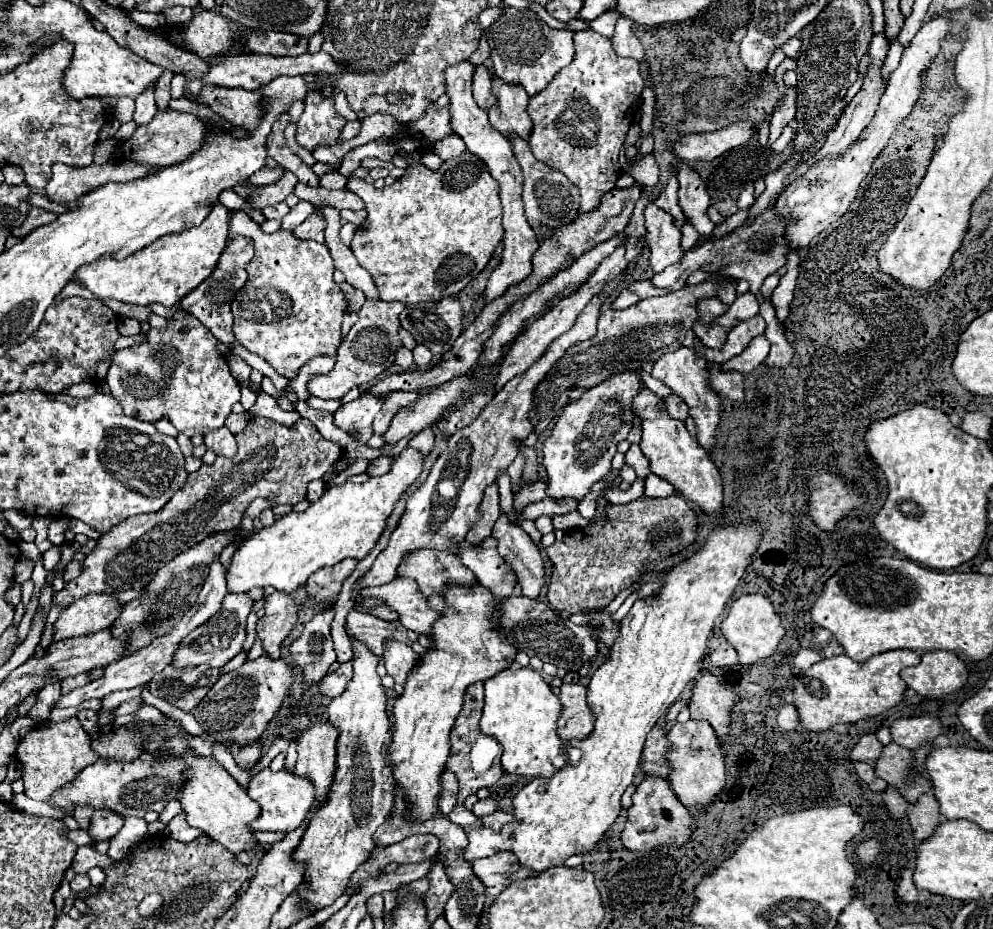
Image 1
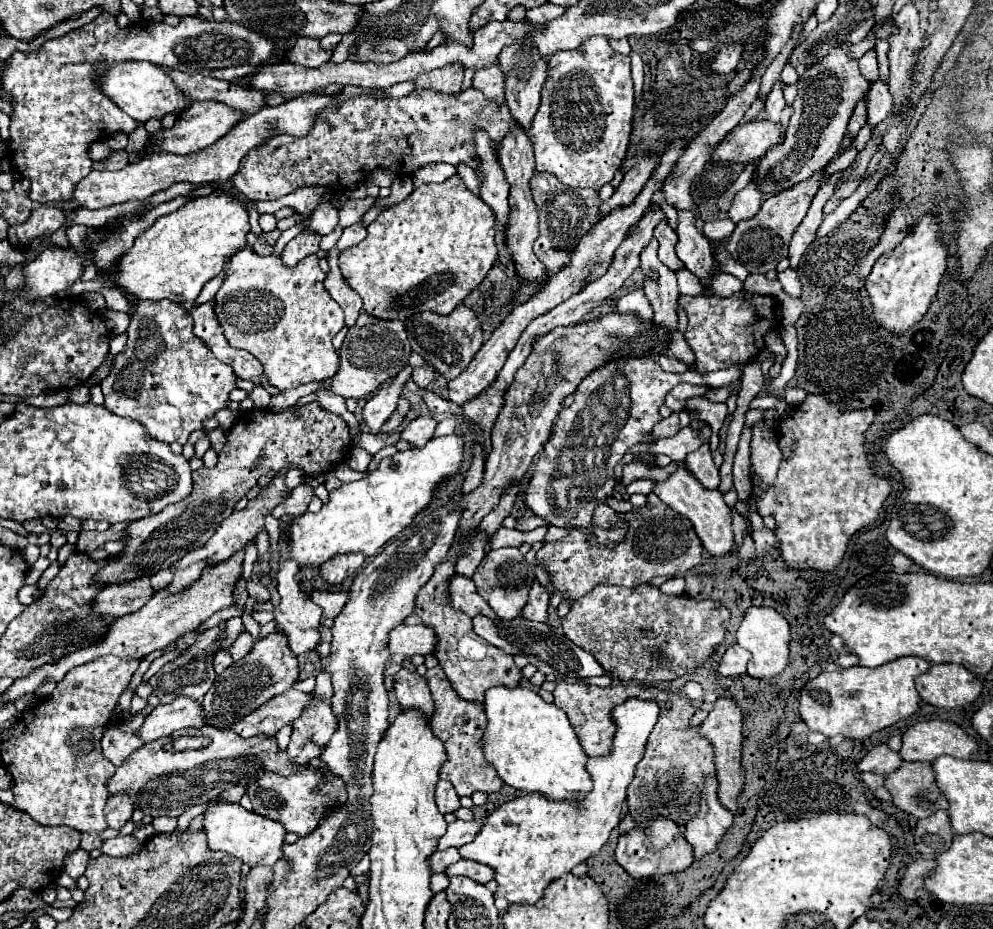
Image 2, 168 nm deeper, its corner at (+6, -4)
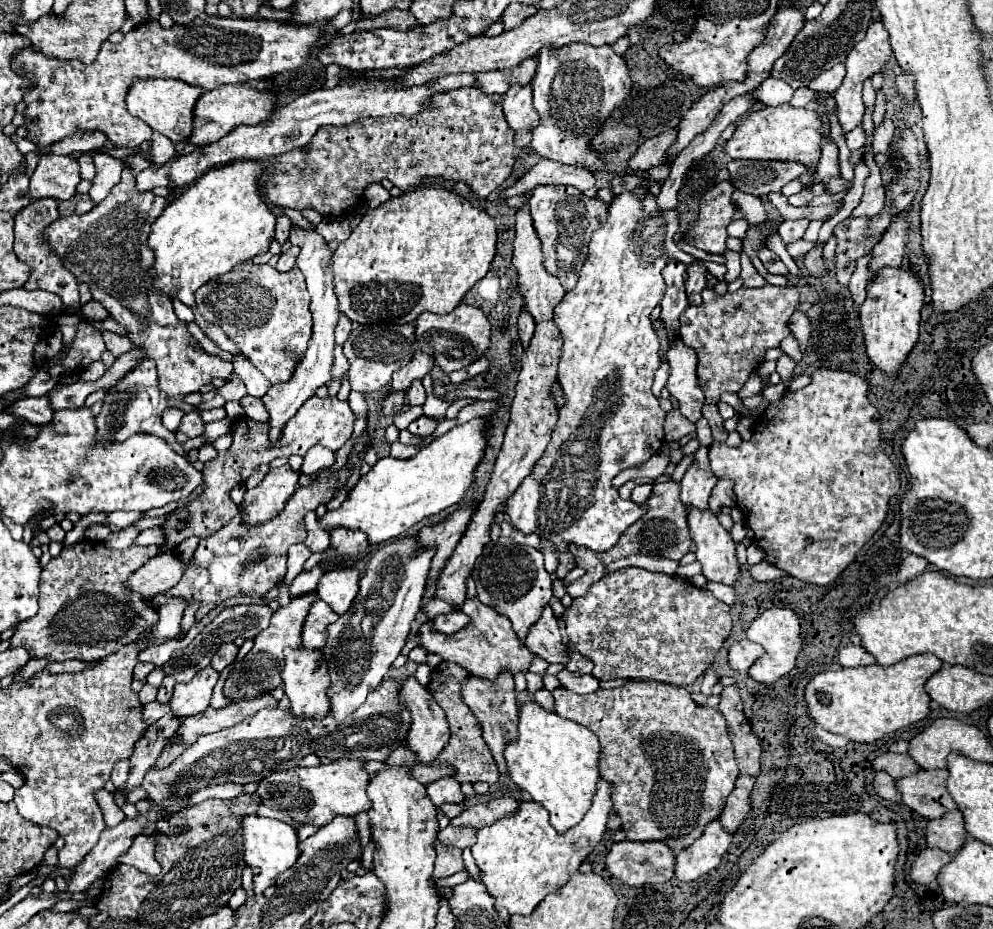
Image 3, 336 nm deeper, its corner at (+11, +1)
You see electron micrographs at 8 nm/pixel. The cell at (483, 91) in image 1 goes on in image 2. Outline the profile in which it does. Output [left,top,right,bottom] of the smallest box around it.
[472,65,504,105]

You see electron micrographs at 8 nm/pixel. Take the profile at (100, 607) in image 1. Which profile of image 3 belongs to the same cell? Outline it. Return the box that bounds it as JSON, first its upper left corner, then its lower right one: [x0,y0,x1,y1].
[129,552,187,598]

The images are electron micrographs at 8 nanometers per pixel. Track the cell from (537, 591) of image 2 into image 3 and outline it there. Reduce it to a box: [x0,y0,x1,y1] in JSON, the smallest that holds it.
[527,606,567,664]

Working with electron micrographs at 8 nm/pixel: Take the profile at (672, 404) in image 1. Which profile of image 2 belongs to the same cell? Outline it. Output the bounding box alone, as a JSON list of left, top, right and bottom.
[652,413,680,439]

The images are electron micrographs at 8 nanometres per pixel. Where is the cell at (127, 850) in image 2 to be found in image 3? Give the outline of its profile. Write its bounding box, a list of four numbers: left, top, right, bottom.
[121,836,161,876]

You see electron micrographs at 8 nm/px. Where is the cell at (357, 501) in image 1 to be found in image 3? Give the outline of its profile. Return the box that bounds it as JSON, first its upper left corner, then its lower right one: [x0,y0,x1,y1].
[319,418,493,544]

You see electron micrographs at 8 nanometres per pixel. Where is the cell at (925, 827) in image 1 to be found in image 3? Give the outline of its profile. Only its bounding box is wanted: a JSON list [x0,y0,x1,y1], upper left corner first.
[927,810,967,852]

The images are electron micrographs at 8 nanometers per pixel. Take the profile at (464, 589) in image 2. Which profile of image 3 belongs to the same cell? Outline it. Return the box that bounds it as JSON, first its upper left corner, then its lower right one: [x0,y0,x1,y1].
[421,598,533,680]

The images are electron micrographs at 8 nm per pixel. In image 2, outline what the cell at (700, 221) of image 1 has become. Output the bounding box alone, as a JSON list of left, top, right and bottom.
[676,209,714,285]

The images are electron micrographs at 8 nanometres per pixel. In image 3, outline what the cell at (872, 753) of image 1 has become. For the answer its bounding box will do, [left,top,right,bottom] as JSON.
[873,752,921,780]

